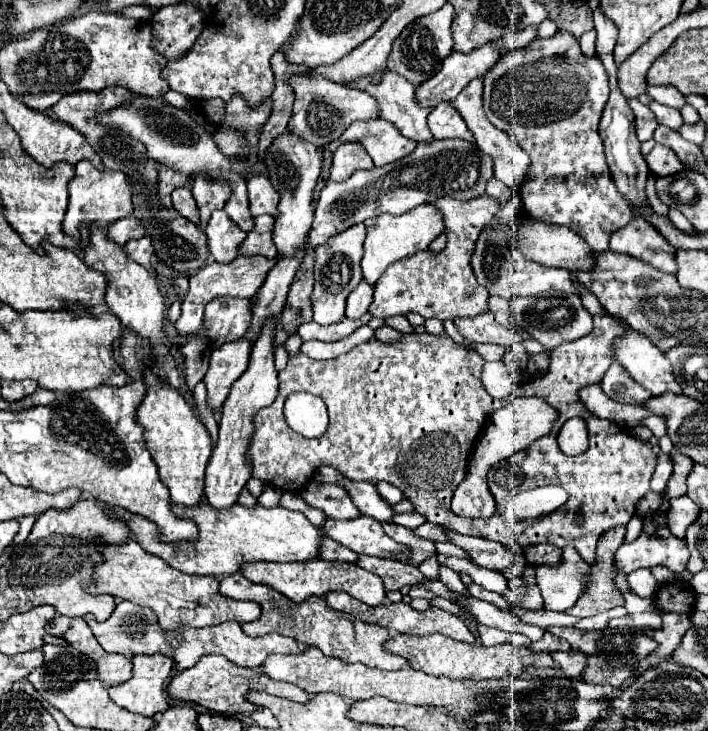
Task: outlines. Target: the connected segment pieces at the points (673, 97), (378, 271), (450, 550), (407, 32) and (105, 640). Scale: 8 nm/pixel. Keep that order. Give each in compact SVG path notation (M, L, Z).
M648 86L646 94L654 98L656 102L672 106L672 108L682 108L686 104L686 98L678 90L674 90L674 86L672 88L670 86Z
M422 204L402 216L392 216L392 214L380 214L364 222L366 224L366 242L364 242L364 258L362 258L362 272L364 278L370 284L376 284L378 278L384 274L384 270L396 262L402 260L410 254L416 254L420 250L426 250L430 242L444 232L444 220L440 210L432 204Z
M436 542L436 550L440 554L446 554L446 556L456 556L456 558L468 558L466 552L458 546L454 546L452 542Z
M444 4L438 12L418 18L416 22L406 26L402 34L394 40L386 66L390 70L396 70L400 76L404 76L414 86L430 80L440 70L442 60L452 52L452 34L450 34L452 18L454 18L454 8L450 4Z
M120 600L108 620L96 622L94 616L88 614L86 622L94 638L106 652L116 652L124 656L164 654L172 658L178 668L192 668L202 656L208 656L208 654L222 654L236 666L258 668L270 654L298 654L306 650L304 644L298 644L294 638L286 638L282 634L266 634L260 638L252 638L242 632L238 622L222 622L218 626L208 626L208 628L178 628L172 632L164 632L158 626L156 614L150 608L136 606L128 600Z

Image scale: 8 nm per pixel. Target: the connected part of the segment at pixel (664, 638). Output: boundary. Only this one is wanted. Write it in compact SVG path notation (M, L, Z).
M674 612L662 614L662 628L646 632L646 636L654 638L660 646L658 646L656 652L652 652L650 656L646 656L644 660L638 662L636 674L644 672L650 666L656 666L656 664L668 660L672 656L674 648L680 644L682 636L688 628L690 628L690 616L688 614L674 614Z

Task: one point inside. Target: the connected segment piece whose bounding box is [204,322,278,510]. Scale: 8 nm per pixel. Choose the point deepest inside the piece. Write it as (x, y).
(228, 470)

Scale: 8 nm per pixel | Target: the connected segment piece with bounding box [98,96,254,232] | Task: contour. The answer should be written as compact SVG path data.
M136 96L132 98L132 106L128 108L116 108L108 114L98 114L98 120L102 124L116 124L122 130L126 130L134 140L140 140L148 156L164 166L172 166L174 170L180 170L184 174L208 174L208 176L224 176L230 186L234 188L230 200L226 202L224 210L230 216L230 220L244 232L250 232L254 228L254 218L250 216L248 210L248 194L246 194L246 182L230 172L230 158L226 158L216 142L212 140L212 134L206 132L202 126L194 122L194 118L186 110L174 110L174 106L166 104L162 98L146 98L146 96Z

